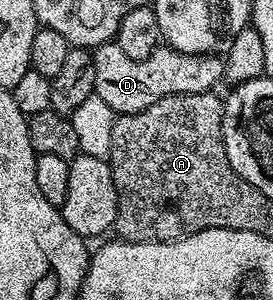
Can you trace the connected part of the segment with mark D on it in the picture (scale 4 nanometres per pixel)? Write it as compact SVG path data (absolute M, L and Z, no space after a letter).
M113 41L95 48L91 54L94 69L94 94L102 97L102 101L106 101L106 105L110 105L110 109L117 116L138 113L142 109L154 105L154 101L167 95L185 95L186 93L202 93L213 90L217 86L215 83L224 79L224 60L216 53L191 55L176 51L167 45L157 45L145 59L131 59L126 57L122 53L122 49L118 49L118 45Z

